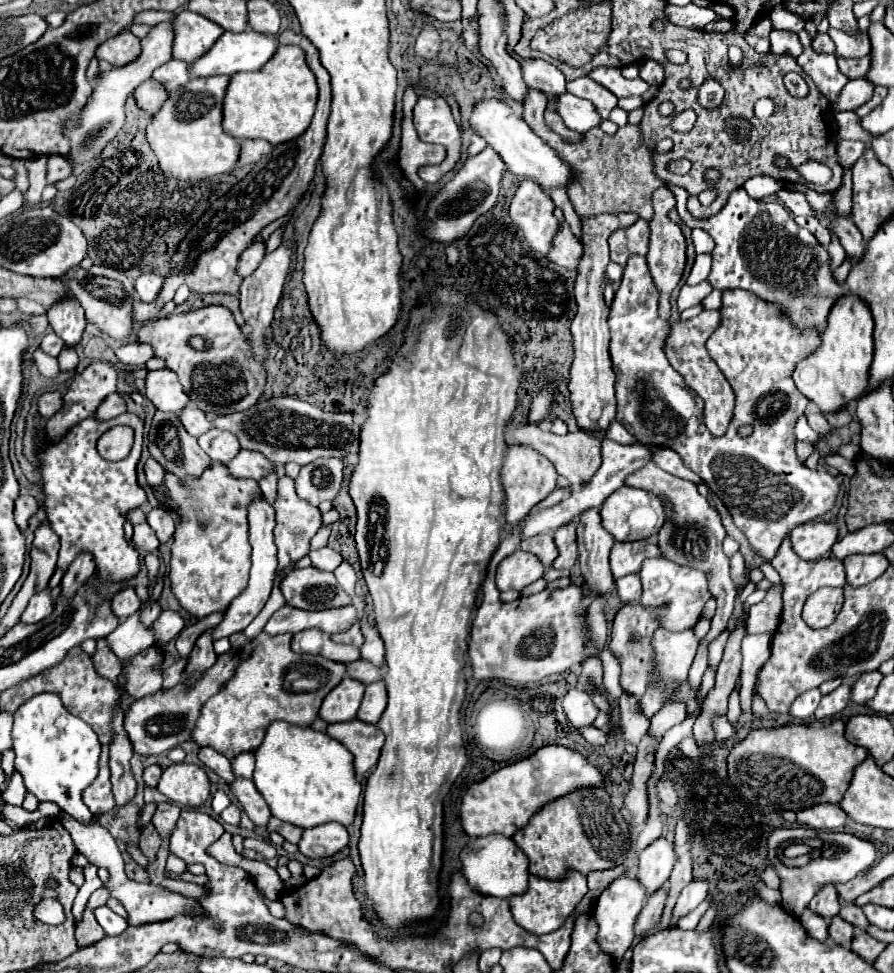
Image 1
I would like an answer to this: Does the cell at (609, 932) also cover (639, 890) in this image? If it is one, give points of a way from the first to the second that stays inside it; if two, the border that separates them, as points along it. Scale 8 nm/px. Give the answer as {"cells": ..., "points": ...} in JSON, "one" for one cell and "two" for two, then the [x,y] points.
{"cells":"one","points":[[609,927]]}

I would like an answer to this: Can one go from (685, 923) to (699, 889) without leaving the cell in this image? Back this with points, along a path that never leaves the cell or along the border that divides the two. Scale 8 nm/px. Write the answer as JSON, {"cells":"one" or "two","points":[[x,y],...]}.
{"cells":"two","points":[[676,925],[678,923],[679,917],[685,916],[688,912],[692,912],[692,910],[695,910],[706,899],[706,896],[709,893]]}

